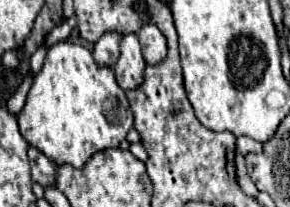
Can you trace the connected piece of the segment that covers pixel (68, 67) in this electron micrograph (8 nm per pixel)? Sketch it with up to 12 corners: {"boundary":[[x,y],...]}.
{"boundary":[[47,51],[19,113],[25,141],[79,169],[133,129],[113,69]]}

